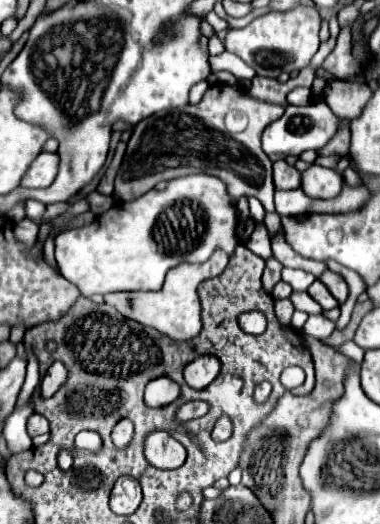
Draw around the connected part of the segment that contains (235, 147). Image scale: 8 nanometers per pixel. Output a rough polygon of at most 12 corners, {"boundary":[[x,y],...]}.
{"boundary":[[213,84],[135,126],[113,194],[211,174],[273,212],[285,108]]}

